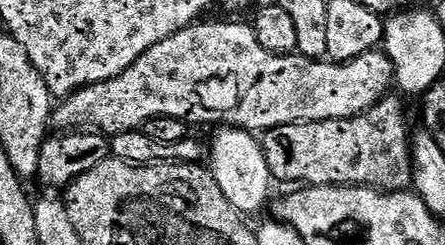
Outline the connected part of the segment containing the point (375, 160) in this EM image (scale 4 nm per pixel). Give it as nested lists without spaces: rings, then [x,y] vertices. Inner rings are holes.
[[[386,96],[369,111],[355,116],[361,122],[361,186],[382,191],[408,191],[413,185],[411,129],[400,97]]]

